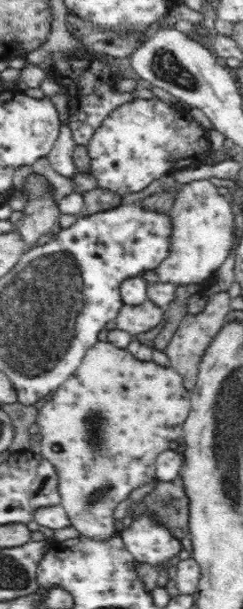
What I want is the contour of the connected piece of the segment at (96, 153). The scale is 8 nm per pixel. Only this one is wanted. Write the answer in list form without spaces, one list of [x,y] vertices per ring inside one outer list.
[[[156,96],[135,99],[111,110],[87,146],[91,160],[90,175],[97,180],[98,187],[104,188],[108,194],[119,193],[122,196],[141,191],[163,174],[199,166],[211,151],[208,131],[193,119],[189,110],[167,104]]]

